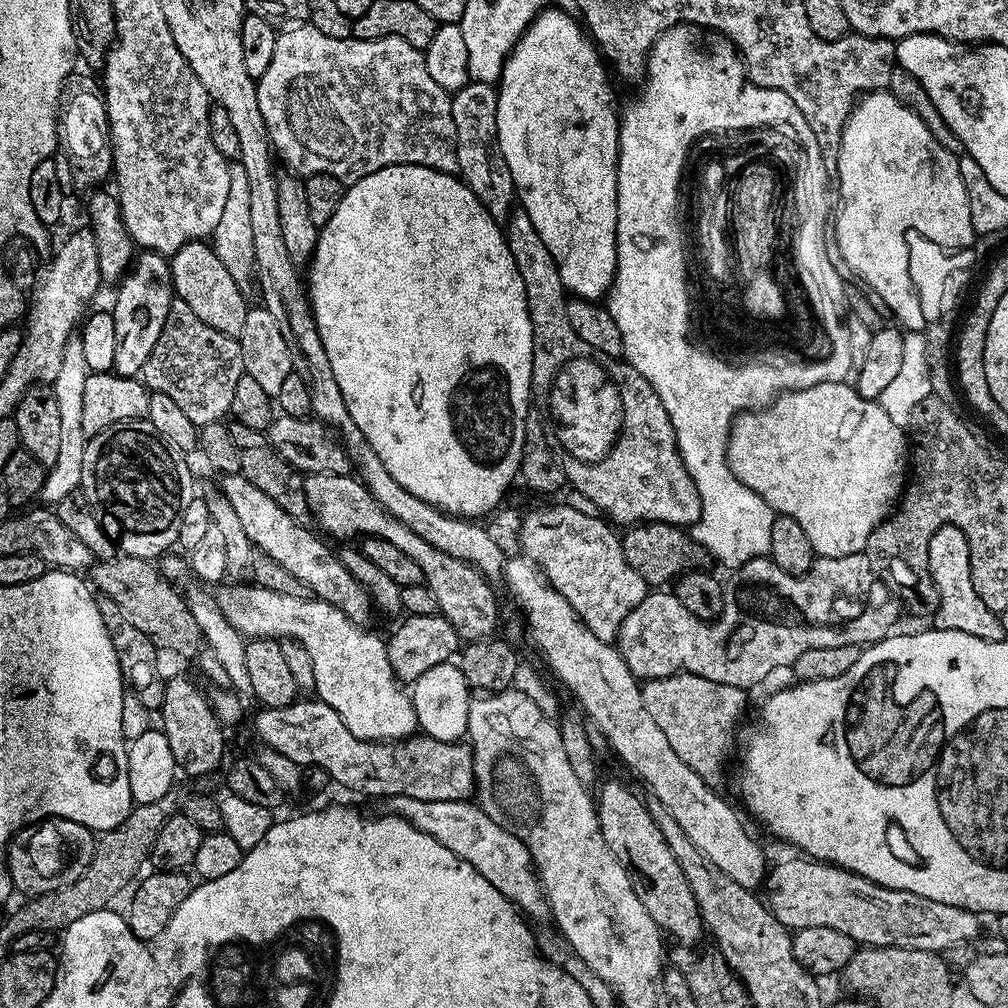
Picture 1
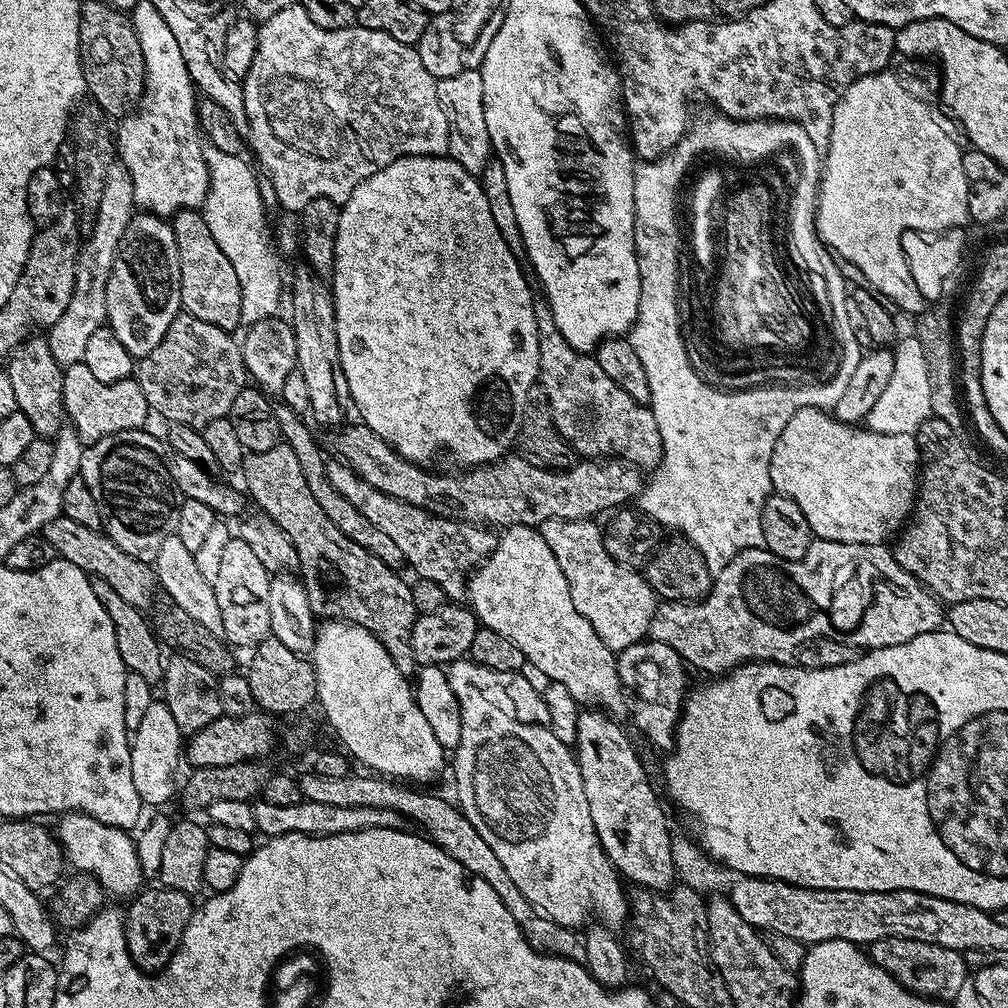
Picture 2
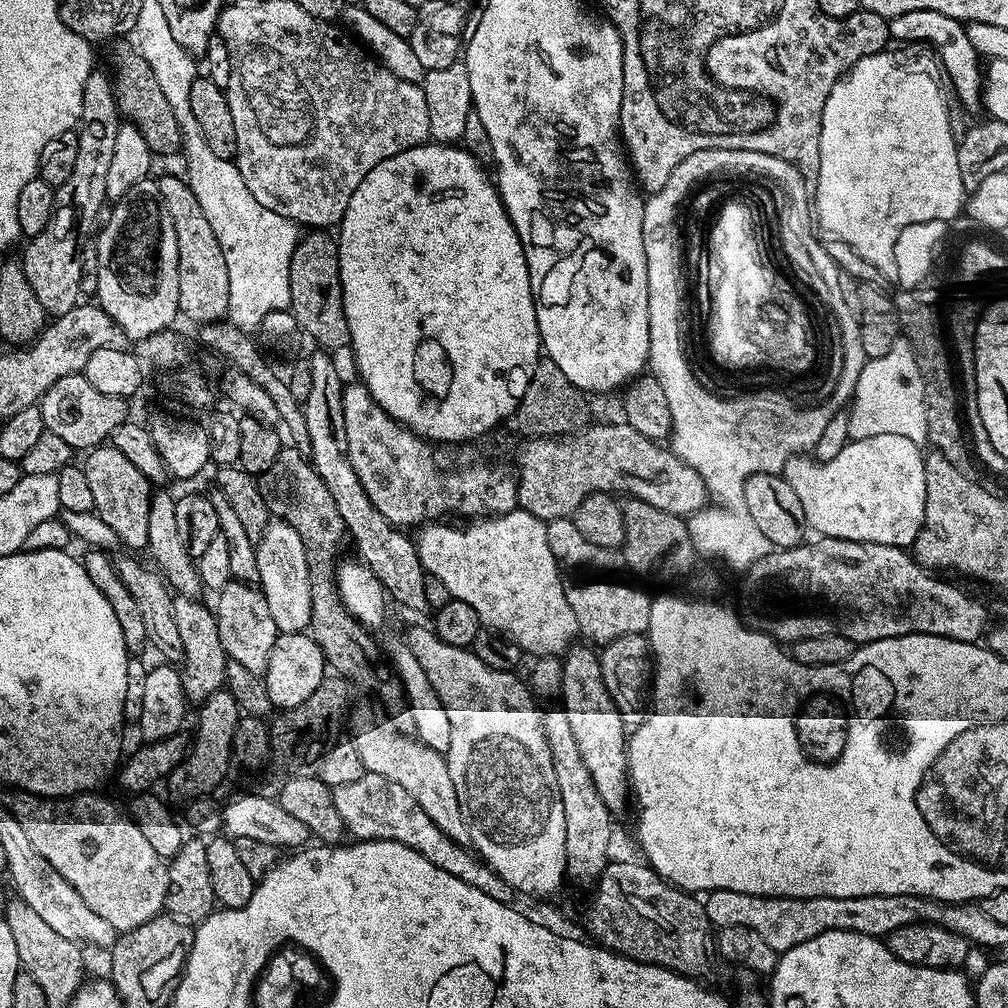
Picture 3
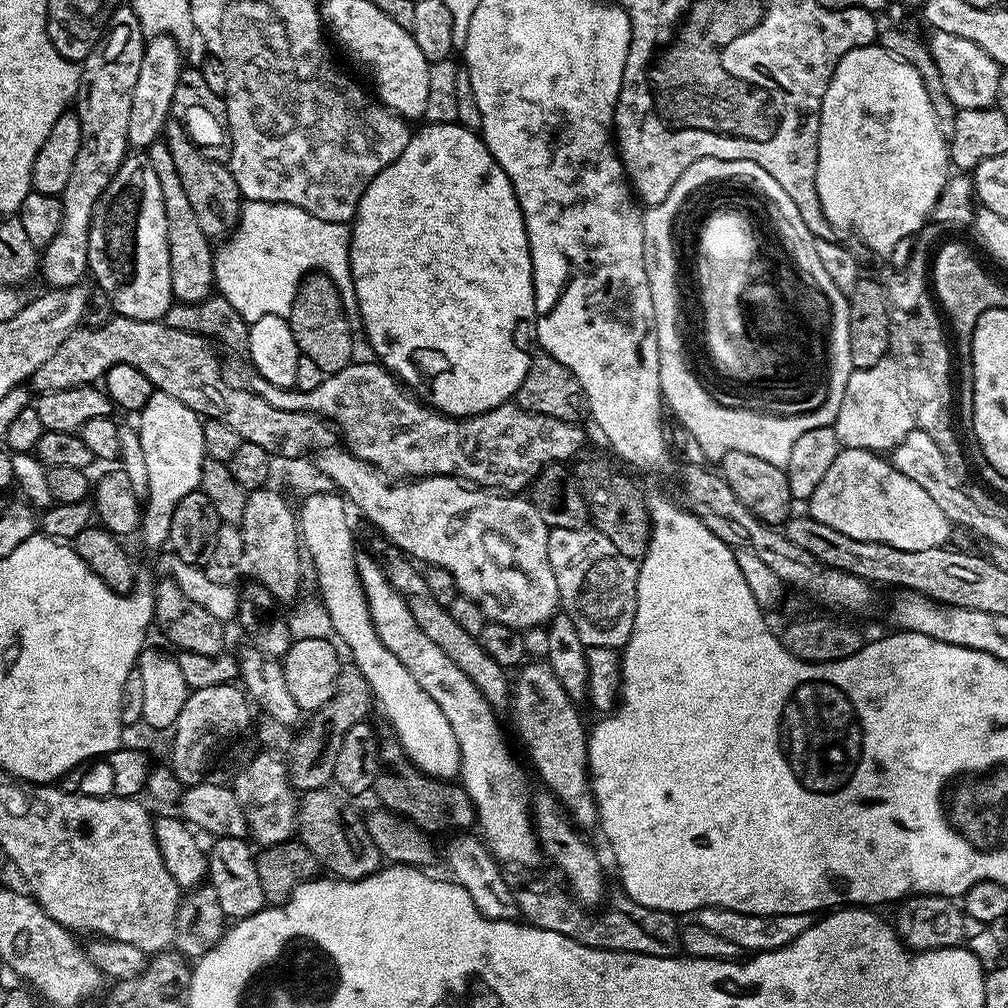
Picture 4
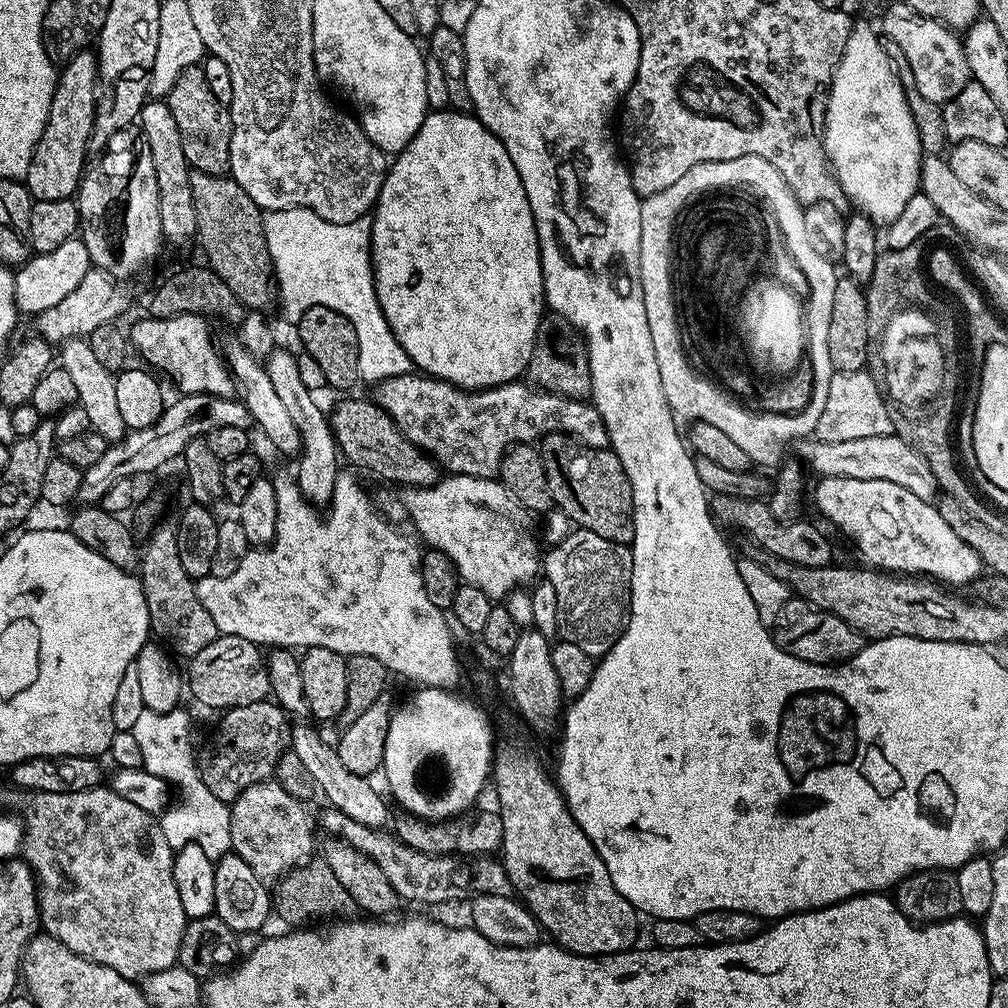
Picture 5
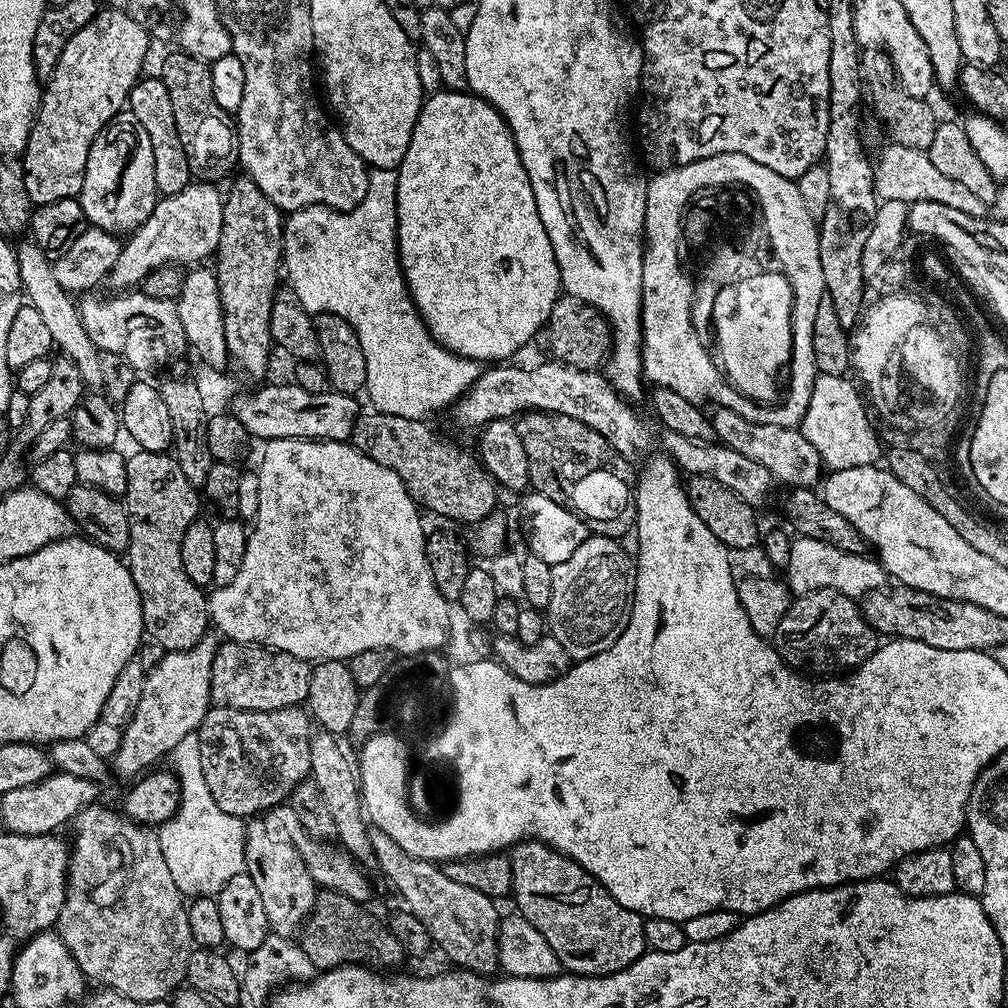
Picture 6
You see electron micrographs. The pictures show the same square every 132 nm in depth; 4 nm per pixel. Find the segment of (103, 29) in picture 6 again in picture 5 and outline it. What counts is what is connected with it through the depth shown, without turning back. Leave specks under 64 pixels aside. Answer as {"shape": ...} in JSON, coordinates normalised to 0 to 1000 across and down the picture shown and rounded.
{"shape":[[[90,51],[78,52],[59,68],[50,113],[42,137],[38,137],[38,145],[30,157],[30,169],[23,177],[33,199],[74,195],[85,170],[83,158],[89,155],[87,142],[95,116],[96,90],[95,58]]]}

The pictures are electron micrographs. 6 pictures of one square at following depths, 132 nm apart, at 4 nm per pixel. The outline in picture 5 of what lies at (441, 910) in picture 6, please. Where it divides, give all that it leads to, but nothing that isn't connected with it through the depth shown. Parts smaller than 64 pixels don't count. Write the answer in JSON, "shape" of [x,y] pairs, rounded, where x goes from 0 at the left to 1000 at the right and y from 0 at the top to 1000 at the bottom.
{"shape":[[[294,716],[288,722],[288,745],[296,748],[296,753],[304,760],[308,772],[312,772],[316,789],[325,793],[328,801],[339,804],[343,812],[351,812],[351,815],[359,815],[359,819],[367,819],[378,823],[384,822],[387,817],[387,805],[385,806],[386,795],[373,787],[370,776],[364,770],[349,768],[338,755],[334,743],[324,738],[312,723],[309,717]]]}

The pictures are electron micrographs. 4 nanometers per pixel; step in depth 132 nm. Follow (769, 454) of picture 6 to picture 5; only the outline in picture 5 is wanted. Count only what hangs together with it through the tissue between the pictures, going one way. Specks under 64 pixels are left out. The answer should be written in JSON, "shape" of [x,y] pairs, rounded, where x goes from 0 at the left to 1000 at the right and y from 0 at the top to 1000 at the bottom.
{"shape":[[[888,430],[883,432],[864,432],[860,435],[847,435],[838,438],[821,439],[818,437],[811,437],[809,435],[799,435],[791,437],[788,440],[790,444],[790,453],[801,465],[812,470],[811,473],[841,473],[852,474],[860,477],[879,477],[887,478],[890,482],[899,482],[899,486],[903,486],[907,490],[911,490],[911,494],[919,497],[926,495],[925,491],[931,488],[927,468],[923,464],[921,456],[908,444],[907,440],[898,438],[897,436]]]}

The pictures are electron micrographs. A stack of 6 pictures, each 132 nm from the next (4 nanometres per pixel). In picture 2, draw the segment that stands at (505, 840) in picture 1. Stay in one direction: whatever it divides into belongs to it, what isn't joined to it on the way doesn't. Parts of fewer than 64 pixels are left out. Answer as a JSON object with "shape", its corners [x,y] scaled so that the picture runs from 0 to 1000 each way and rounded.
{"shape":[[[261,792],[250,798],[254,825],[262,831],[280,827],[304,827],[305,829],[330,829],[344,825],[358,825],[364,821],[400,822],[403,814],[391,804],[379,804],[367,800],[327,800],[320,796],[297,794],[292,800],[272,800]]]}

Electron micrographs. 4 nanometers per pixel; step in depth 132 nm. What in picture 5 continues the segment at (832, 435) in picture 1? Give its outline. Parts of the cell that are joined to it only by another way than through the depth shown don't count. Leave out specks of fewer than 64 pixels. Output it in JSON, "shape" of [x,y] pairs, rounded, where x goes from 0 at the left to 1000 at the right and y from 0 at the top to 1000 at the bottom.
{"shape":[[[816,473],[810,484],[810,504],[845,535],[860,559],[882,569],[912,569],[937,581],[971,576],[974,559],[970,550],[938,522],[928,499],[911,494],[887,478],[841,473]]]}

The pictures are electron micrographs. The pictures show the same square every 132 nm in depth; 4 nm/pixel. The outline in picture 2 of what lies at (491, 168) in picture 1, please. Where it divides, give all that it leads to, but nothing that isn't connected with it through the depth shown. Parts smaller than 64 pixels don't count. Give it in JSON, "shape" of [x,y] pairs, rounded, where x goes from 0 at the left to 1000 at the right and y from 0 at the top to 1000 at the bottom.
{"shape":[[[461,67],[450,77],[438,77],[433,81],[435,85],[435,101],[438,101],[438,109],[442,113],[442,125],[446,133],[444,155],[454,161],[467,173],[475,176],[489,158],[490,152],[486,141],[486,129],[482,129],[482,109],[480,108],[480,90],[478,89],[478,73],[471,67]]]}

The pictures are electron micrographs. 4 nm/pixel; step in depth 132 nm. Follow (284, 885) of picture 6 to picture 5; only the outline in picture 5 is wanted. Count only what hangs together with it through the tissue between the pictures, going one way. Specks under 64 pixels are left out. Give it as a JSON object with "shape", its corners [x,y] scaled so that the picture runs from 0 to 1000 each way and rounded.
{"shape":[[[273,772],[261,774],[244,784],[228,799],[228,831],[230,832],[229,844],[256,867],[256,871],[263,875],[273,875],[283,869],[290,861],[303,856],[311,848],[310,845],[310,817],[302,807],[303,799],[292,793]]]}

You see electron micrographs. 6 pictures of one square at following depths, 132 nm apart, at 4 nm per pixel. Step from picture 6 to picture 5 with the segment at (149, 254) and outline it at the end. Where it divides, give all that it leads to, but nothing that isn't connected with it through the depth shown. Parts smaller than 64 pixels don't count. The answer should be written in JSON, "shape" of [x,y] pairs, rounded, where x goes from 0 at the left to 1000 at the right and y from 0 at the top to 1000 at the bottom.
{"shape":[[[94,264],[88,266],[85,276],[77,280],[77,284],[66,296],[62,296],[58,304],[50,304],[50,308],[41,310],[35,314],[35,328],[49,339],[63,339],[72,335],[86,335],[97,323],[118,318],[118,313],[127,306],[127,290],[122,281],[107,270]]]}

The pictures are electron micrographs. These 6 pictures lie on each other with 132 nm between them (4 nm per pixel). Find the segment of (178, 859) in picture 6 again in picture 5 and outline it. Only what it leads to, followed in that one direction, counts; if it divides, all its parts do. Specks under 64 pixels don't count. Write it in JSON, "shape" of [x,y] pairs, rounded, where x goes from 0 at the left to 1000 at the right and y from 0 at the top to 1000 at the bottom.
{"shape":[[[176,701],[166,707],[155,707],[144,703],[133,716],[130,726],[141,748],[142,763],[165,775],[170,781],[181,786],[182,794],[187,798],[170,799],[160,809],[159,819],[165,828],[167,837],[177,842],[183,838],[194,837],[211,853],[225,848],[230,842],[228,831],[227,799],[202,782],[199,776],[193,741],[190,742],[190,716],[182,701]]]}

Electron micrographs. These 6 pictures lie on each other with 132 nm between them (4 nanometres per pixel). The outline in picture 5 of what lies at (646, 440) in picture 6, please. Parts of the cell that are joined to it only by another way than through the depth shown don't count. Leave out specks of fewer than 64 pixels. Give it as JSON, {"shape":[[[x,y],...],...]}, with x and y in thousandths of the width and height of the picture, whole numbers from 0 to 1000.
{"shape":[[[410,367],[399,373],[378,377],[371,385],[373,402],[387,411],[395,427],[437,461],[441,469],[453,472],[473,472],[486,476],[496,471],[496,459],[511,440],[528,440],[551,429],[560,429],[583,444],[603,444],[603,428],[590,401],[583,397],[570,397],[549,389],[537,389],[523,379],[495,381],[489,385],[465,387],[451,385],[441,377]]]}

